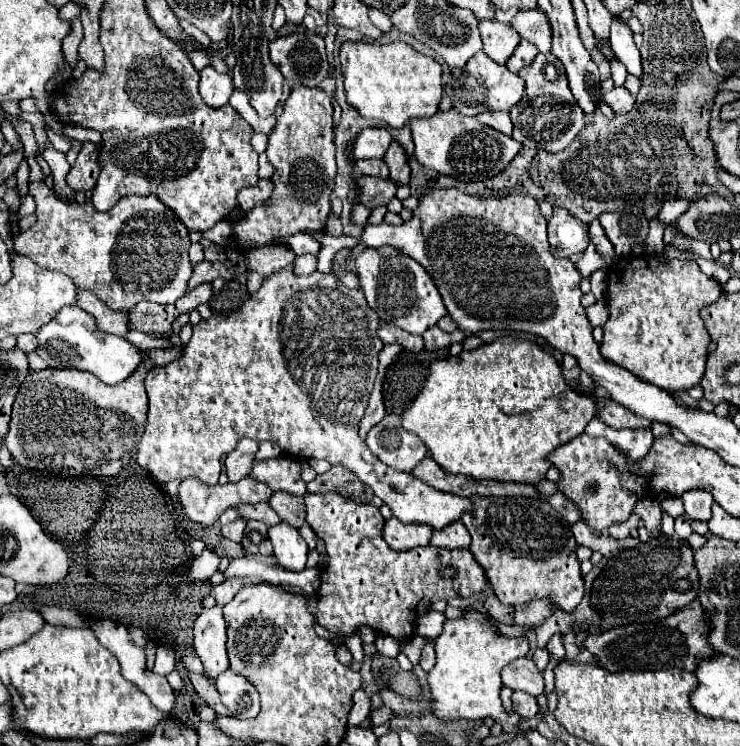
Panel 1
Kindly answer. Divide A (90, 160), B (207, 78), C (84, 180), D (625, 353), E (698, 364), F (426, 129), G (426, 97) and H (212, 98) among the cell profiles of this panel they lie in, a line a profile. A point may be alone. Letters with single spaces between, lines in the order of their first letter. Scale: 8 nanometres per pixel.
A C
B H
D E
F
G

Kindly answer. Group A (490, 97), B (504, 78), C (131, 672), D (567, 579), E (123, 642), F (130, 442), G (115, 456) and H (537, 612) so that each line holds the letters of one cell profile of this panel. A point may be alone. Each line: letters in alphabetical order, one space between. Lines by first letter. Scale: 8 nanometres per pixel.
A B
C E
D
F G
H

